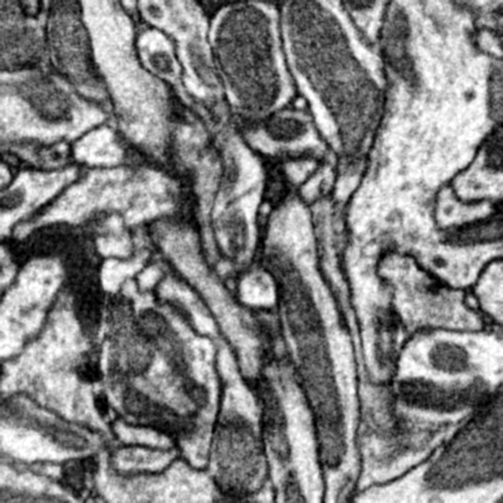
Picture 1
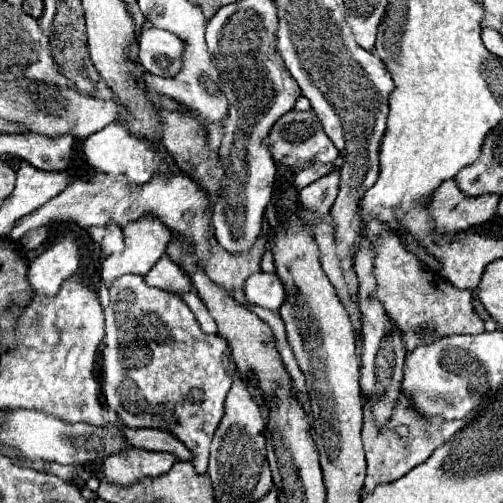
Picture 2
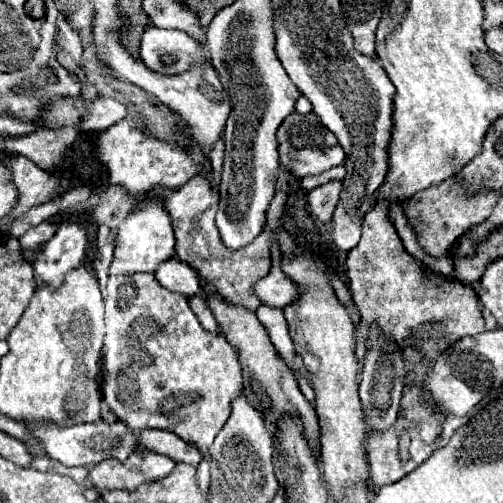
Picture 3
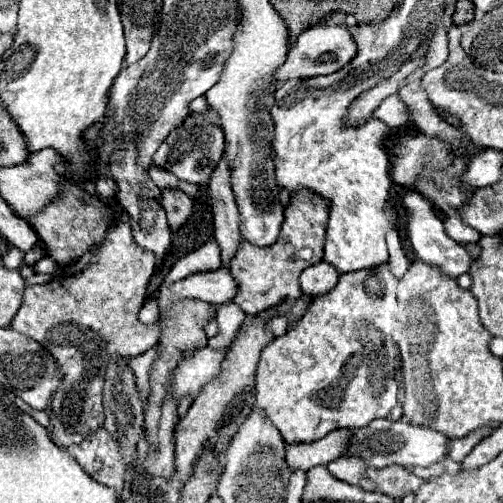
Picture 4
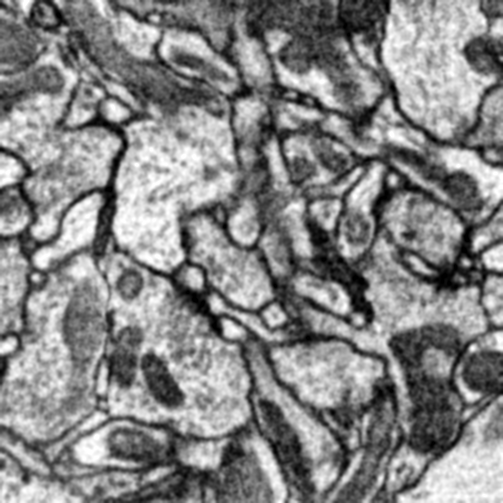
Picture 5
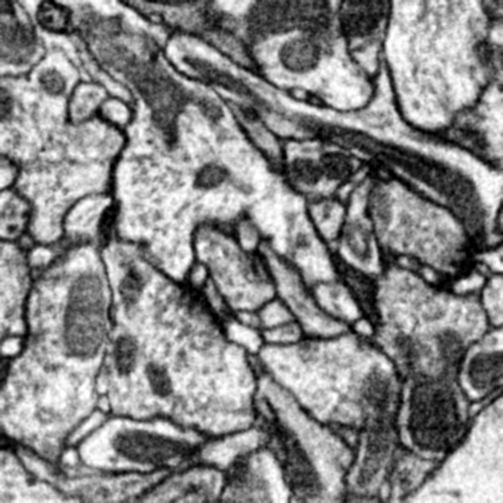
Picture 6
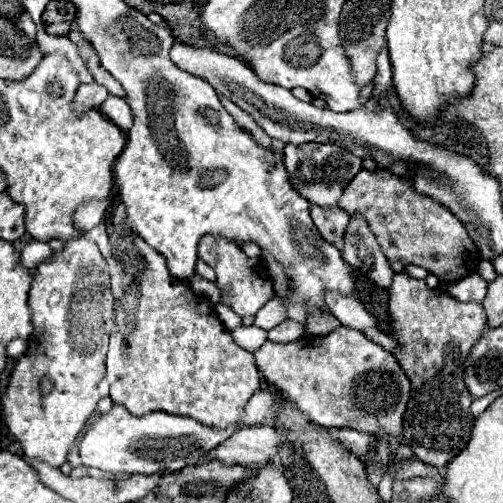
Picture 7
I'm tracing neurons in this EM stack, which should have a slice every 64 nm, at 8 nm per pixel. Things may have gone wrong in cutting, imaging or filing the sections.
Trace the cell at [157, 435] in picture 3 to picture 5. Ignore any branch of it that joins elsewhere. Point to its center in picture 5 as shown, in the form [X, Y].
[200, 456]

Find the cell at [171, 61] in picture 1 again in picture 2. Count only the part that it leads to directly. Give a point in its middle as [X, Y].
[161, 53]

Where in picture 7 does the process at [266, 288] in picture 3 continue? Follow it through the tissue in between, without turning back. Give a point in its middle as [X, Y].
[346, 310]

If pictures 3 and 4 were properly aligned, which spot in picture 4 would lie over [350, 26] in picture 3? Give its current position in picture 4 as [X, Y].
[152, 26]

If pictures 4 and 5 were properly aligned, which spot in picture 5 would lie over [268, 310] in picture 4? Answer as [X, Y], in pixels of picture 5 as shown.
[234, 310]

